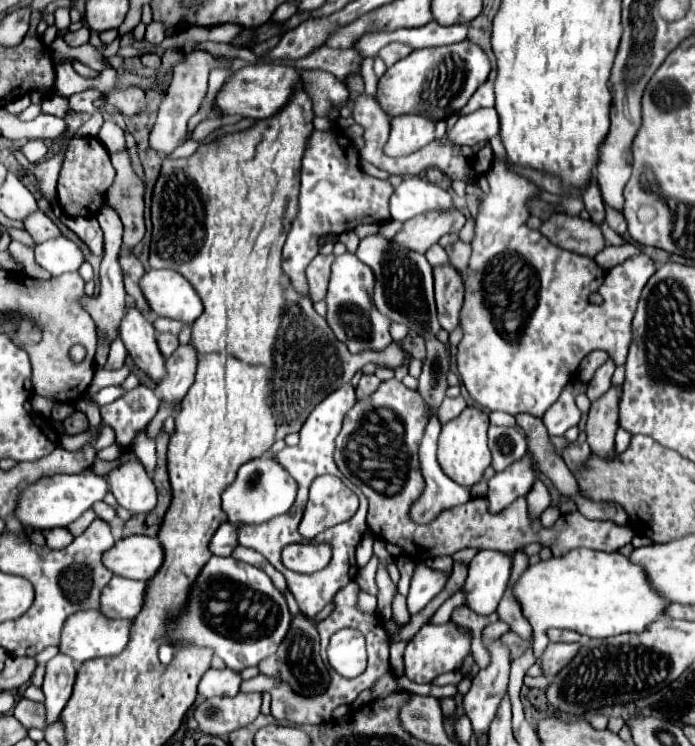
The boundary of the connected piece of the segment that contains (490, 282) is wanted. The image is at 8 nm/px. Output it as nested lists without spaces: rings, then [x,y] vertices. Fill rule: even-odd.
[[[508,158],[496,160],[486,178],[490,184],[490,194],[482,200],[476,216],[472,258],[464,280],[466,296],[460,312],[464,336],[458,344],[456,366],[460,368],[458,372],[468,394],[480,406],[510,412],[512,416],[518,412],[528,412],[540,418],[552,402],[556,402],[564,386],[574,378],[582,358],[588,356],[588,340],[598,340],[598,348],[606,350],[618,366],[625,364],[628,346],[632,342],[634,314],[606,314],[600,306],[590,304],[588,296],[602,286],[606,272],[592,258],[562,250],[554,246],[540,230],[530,230],[526,226],[526,220],[530,218],[528,200],[536,198],[540,188],[514,172]]]

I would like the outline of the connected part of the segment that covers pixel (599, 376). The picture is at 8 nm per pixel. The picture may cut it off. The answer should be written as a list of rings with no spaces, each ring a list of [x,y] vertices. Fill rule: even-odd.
[[[608,358],[608,360],[606,360],[606,362],[596,370],[594,378],[590,380],[588,392],[586,392],[586,394],[588,394],[588,398],[590,398],[592,402],[604,394],[604,388],[608,390],[608,388],[612,386],[612,374],[614,374],[614,368],[616,368],[614,360],[612,360],[612,358]]]

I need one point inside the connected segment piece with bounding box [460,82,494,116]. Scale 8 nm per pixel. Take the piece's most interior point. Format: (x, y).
(484, 96)

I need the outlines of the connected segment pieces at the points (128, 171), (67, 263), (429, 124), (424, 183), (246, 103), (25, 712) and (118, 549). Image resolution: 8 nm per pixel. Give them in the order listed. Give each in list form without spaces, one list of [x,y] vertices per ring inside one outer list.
[[[128,152],[112,154],[116,180],[108,188],[106,202],[118,212],[124,224],[124,246],[134,248],[144,238],[144,184],[138,180],[130,166]]]
[[[60,236],[52,242],[36,246],[36,262],[52,276],[60,276],[64,272],[78,272],[78,268],[84,264],[84,256],[72,240]]]
[[[404,114],[390,120],[390,138],[384,146],[388,156],[408,156],[434,140],[434,122],[420,114]]]
[[[418,176],[404,178],[390,198],[390,214],[392,220],[398,222],[406,222],[426,212],[446,212],[452,208],[452,196],[446,190]]]
[[[254,64],[234,70],[222,88],[216,94],[216,106],[226,116],[242,116],[242,118],[270,118],[276,114],[290,98],[294,86],[298,82],[298,72],[284,64]]]
[[[22,698],[14,706],[14,716],[24,728],[40,728],[44,730],[48,726],[46,722],[46,708],[40,702],[32,702],[28,698]]]
[[[128,536],[104,552],[104,566],[122,578],[150,580],[162,566],[164,550],[156,538]]]

